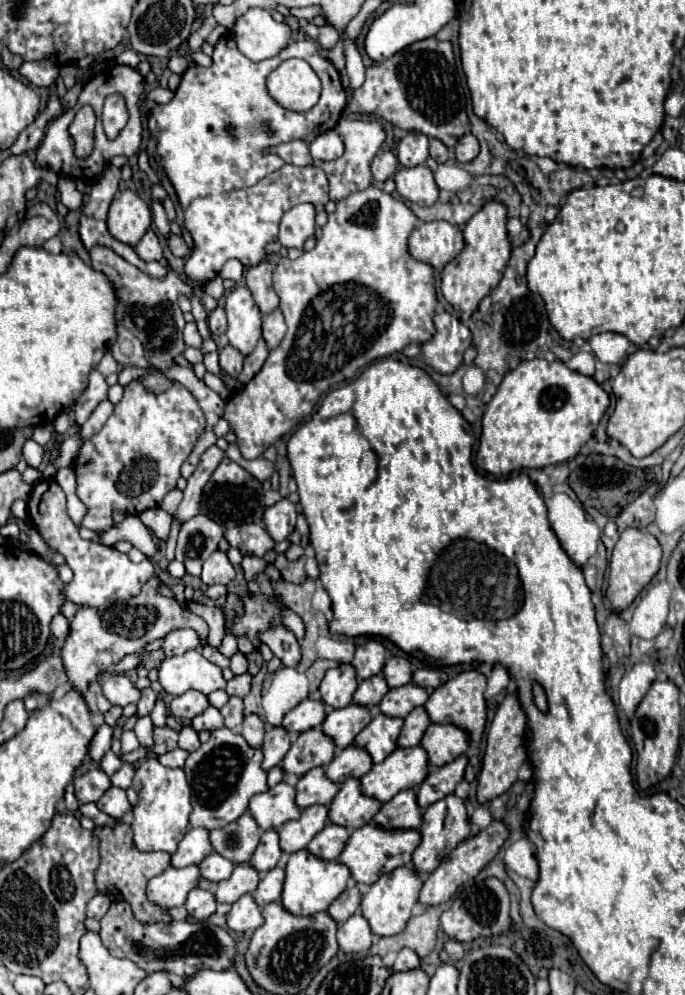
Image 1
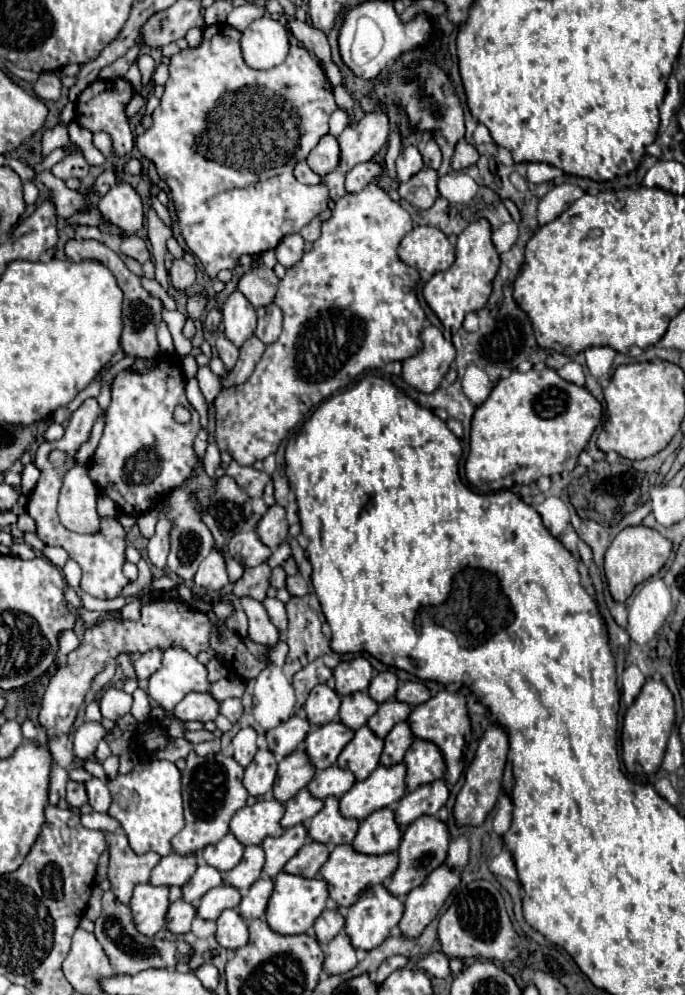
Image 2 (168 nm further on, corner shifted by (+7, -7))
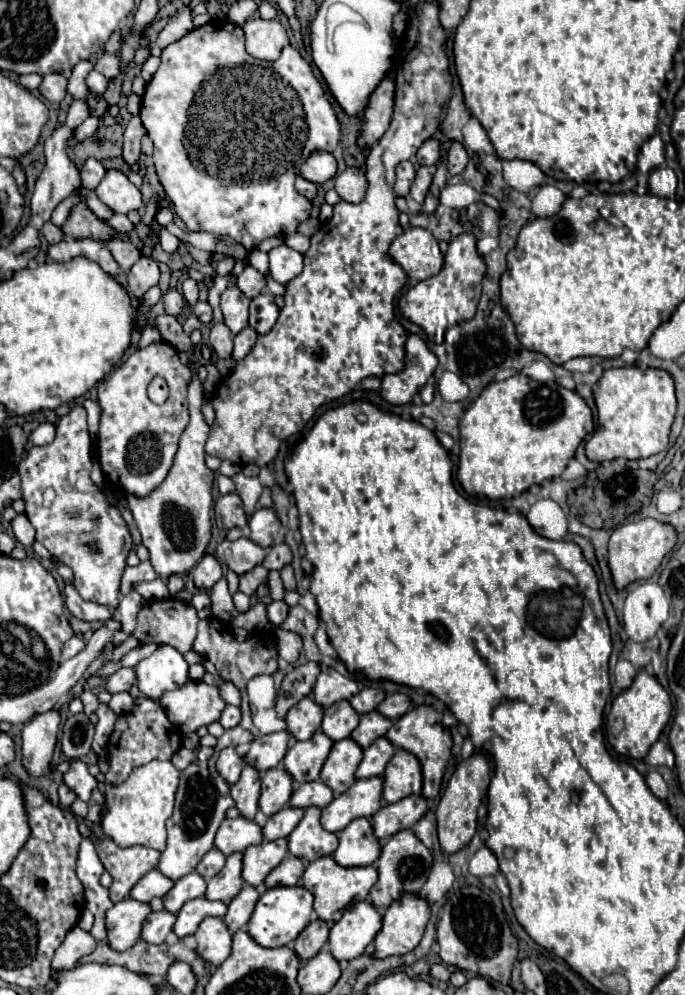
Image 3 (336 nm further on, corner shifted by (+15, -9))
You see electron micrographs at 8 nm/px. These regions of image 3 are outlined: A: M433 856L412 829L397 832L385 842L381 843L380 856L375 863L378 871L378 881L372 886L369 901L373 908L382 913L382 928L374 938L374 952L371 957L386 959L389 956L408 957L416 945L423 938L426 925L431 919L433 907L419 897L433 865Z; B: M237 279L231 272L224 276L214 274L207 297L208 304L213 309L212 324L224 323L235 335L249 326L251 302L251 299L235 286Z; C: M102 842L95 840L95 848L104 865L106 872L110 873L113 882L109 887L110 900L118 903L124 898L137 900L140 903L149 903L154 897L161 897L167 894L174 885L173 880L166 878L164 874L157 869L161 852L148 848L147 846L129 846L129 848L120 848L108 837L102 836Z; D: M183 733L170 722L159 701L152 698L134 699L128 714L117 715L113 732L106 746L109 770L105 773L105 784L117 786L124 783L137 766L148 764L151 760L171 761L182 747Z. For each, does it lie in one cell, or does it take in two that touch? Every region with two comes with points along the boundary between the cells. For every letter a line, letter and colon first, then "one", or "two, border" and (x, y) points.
A: two, border (418, 895), (402, 895), (383, 913)
B: two, border (234, 284), (231, 283), (219, 295), (219, 307), (223, 315), (223, 322)
C: two, border (156, 869), (152, 868), (148, 871), (129, 890), (128, 896)
D: one

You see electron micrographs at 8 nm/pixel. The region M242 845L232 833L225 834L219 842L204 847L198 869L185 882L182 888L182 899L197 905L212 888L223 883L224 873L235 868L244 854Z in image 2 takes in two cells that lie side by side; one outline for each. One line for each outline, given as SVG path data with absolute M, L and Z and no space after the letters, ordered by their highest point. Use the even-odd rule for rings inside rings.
M228 833L219 842L204 847L201 859L224 874L241 862L244 847L234 834Z
M200 859L198 869L196 869L194 875L181 886L182 899L197 905L204 894L223 883L223 875L216 867L210 866L210 864Z

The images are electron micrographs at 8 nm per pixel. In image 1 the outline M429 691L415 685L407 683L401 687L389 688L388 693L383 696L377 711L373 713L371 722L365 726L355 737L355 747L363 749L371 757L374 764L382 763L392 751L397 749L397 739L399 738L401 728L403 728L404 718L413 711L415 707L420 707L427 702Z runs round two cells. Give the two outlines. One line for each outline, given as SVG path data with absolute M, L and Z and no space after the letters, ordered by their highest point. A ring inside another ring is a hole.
M415 683L389 688L388 693L381 699L377 711L387 717L404 719L415 707L427 702L428 694L428 690Z
M375 711L369 725L356 735L355 747L366 751L374 764L382 763L392 751L398 748L397 739L403 723L404 719L387 717Z

